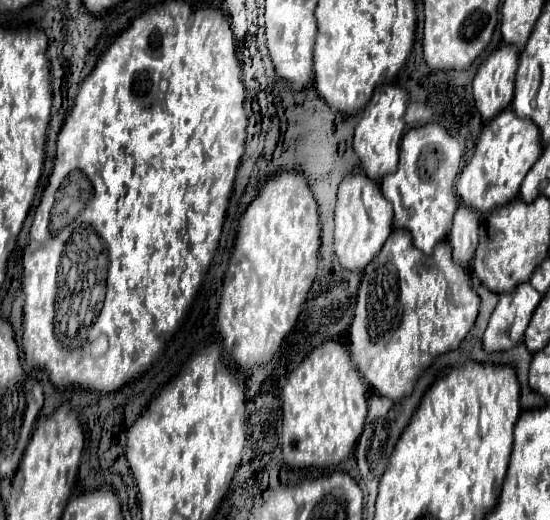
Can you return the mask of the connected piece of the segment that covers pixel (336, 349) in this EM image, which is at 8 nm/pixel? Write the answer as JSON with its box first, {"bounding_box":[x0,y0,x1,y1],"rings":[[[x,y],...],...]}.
{"bounding_box":[281,339,367,467],"rings":[[[335,339],[321,343],[315,347],[295,371],[291,371],[283,393],[283,433],[281,433],[281,449],[283,459],[289,467],[329,467],[341,463],[355,447],[363,423],[367,417],[367,399],[365,399],[365,383],[351,361],[351,353],[347,347]]]}

